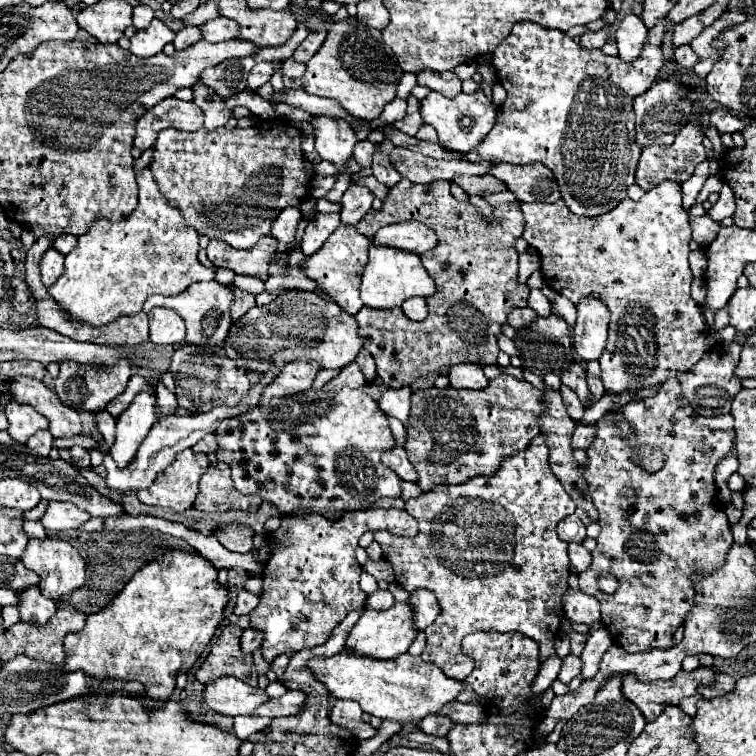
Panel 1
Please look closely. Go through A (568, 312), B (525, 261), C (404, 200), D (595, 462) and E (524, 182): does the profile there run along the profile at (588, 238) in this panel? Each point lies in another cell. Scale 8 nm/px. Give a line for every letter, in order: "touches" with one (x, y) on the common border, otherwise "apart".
A: touches (567, 299)
B: touches (538, 255)
C: touches (523, 219)
D: touches (666, 380)
E: touches (541, 201)

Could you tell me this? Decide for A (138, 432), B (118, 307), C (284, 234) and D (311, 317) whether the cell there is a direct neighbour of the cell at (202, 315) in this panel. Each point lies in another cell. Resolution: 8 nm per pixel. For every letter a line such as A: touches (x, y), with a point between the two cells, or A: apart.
A: apart
B: touches (175, 294)
C: apart
D: touches (227, 335)

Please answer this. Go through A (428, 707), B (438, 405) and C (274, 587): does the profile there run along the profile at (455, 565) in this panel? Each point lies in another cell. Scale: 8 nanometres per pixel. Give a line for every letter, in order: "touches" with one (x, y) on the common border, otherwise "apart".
A: touches (441, 670)
B: touches (483, 475)
C: touches (402, 535)

